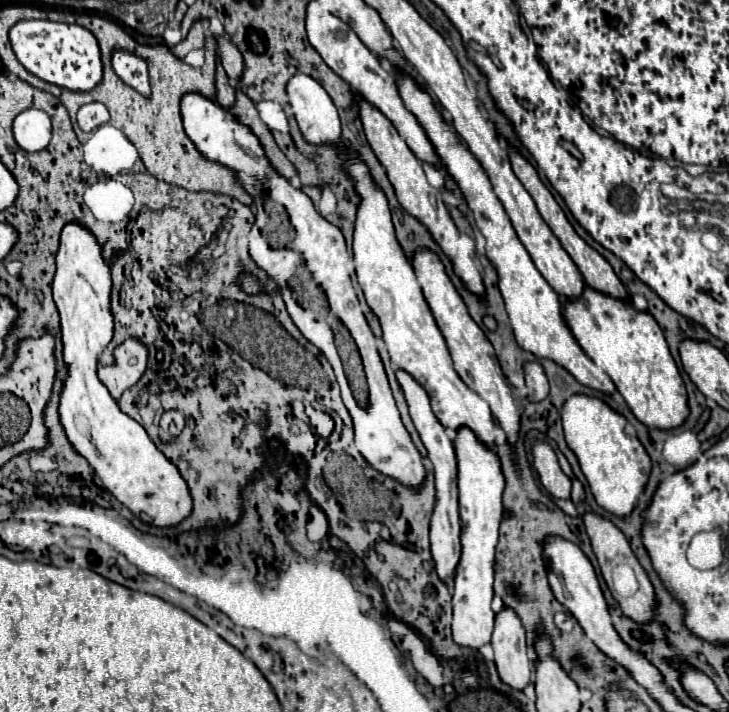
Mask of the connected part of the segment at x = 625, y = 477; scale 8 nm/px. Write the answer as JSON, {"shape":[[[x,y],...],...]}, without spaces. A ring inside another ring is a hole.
{"shape":[[[572,394],[562,406],[562,428],[566,444],[576,454],[596,502],[616,516],[632,512],[652,466],[642,442],[626,434],[626,418],[600,398]]]}

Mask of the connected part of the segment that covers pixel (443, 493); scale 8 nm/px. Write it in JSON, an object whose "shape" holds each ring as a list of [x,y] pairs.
{"shape":[[[396,370],[396,380],[404,392],[410,418],[420,434],[422,444],[428,450],[428,458],[434,464],[434,476],[436,476],[436,508],[430,522],[430,544],[432,544],[432,558],[436,564],[436,572],[442,582],[448,582],[456,574],[456,566],[460,562],[462,546],[460,546],[460,516],[458,516],[458,488],[456,488],[456,456],[454,456],[454,444],[448,436],[446,428],[440,424],[440,420],[434,416],[428,392],[404,370]]]}

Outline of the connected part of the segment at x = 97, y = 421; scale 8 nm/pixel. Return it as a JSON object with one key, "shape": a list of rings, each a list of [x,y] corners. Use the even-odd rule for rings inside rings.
{"shape":[[[68,222],[62,228],[52,290],[60,312],[64,360],[68,364],[68,380],[64,382],[60,398],[60,422],[66,428],[68,440],[90,462],[112,496],[130,508],[132,514],[146,512],[152,516],[156,528],[178,526],[194,508],[186,480],[176,464],[156,448],[148,432],[118,408],[116,400],[96,376],[98,356],[114,334],[110,306],[112,276],[98,238],[78,222]]]}

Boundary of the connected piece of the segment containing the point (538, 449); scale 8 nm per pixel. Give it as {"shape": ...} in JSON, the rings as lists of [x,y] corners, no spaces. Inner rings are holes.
{"shape":[[[536,440],[532,444],[532,458],[540,484],[548,490],[548,494],[554,498],[570,498],[570,478],[560,468],[552,446],[548,442]]]}

